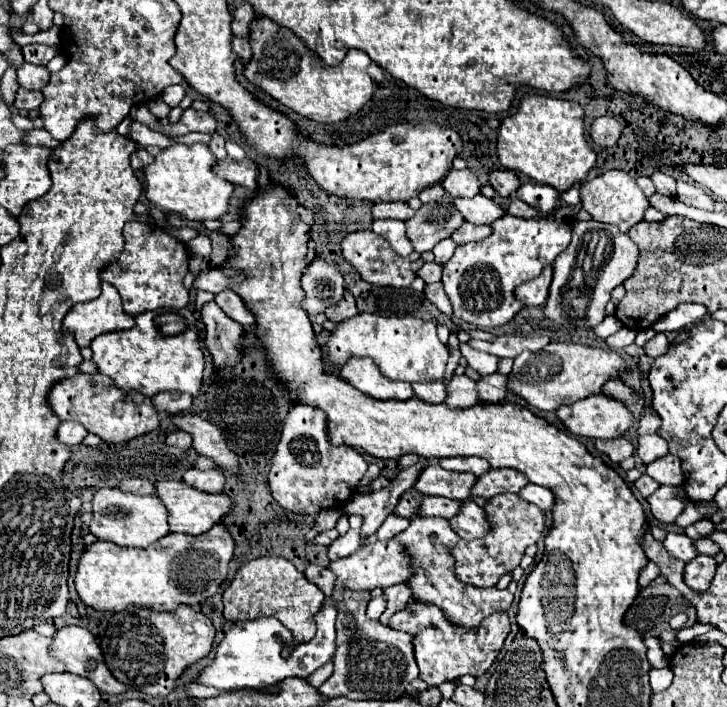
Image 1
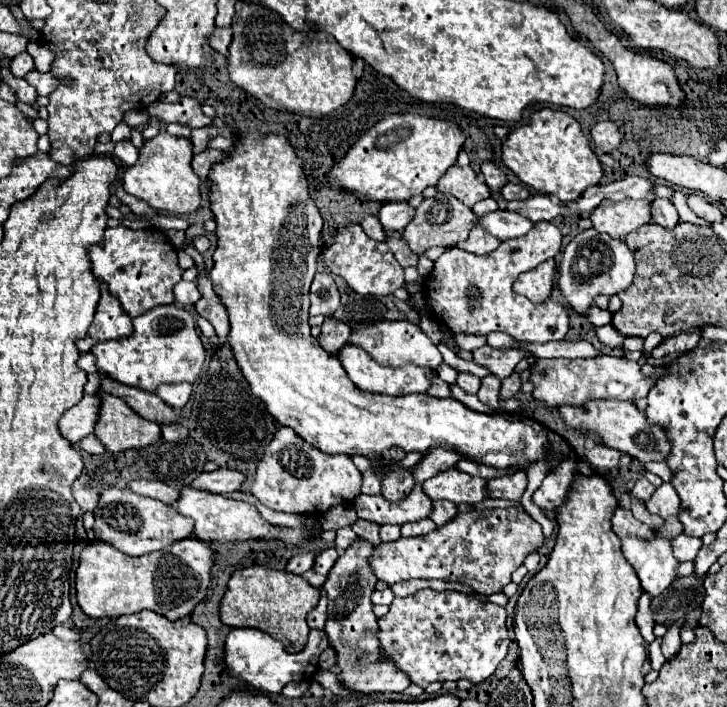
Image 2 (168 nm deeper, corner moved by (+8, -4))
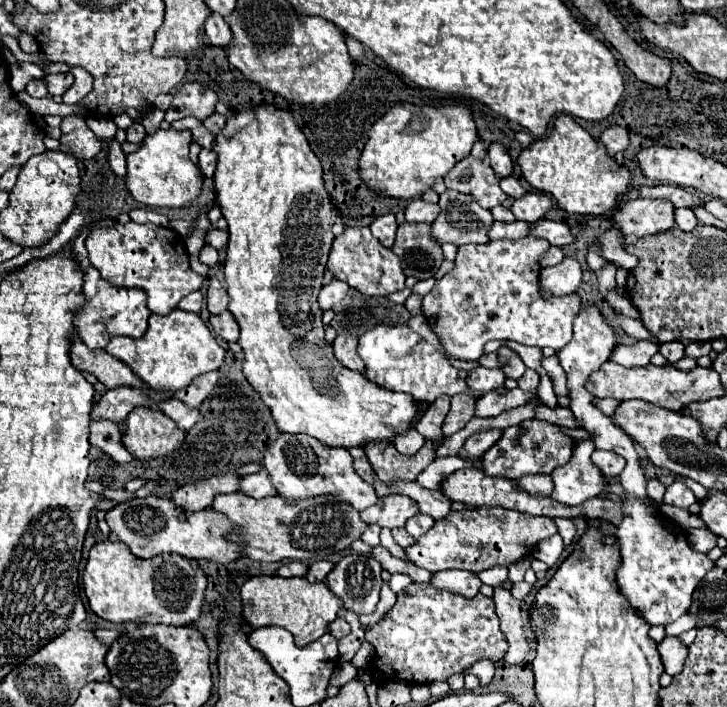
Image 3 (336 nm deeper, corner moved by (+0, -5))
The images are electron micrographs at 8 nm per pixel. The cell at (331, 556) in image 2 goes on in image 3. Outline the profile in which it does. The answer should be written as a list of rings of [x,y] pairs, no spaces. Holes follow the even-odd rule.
[[[316,561],[316,563],[312,563],[312,565],[310,565],[306,579],[308,579],[310,583],[324,581],[324,579],[326,579],[326,575],[332,571],[332,567],[334,567],[334,563],[332,563],[332,561]]]

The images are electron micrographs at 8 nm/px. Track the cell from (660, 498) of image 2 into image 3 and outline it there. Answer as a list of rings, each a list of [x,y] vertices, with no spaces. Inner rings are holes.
[[[676,479],[670,487],[666,487],[664,503],[666,505],[672,505],[672,507],[688,509],[692,503],[696,503],[696,497],[694,497],[694,493],[680,479]]]

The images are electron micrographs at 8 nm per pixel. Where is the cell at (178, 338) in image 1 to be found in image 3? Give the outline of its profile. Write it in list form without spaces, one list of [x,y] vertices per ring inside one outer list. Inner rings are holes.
[[[174,309],[168,315],[150,315],[144,337],[114,337],[106,345],[106,351],[112,357],[124,361],[150,389],[172,391],[186,387],[202,373],[216,371],[226,355],[226,351],[216,343],[210,329],[204,325],[204,321],[198,315],[184,313],[180,309]]]

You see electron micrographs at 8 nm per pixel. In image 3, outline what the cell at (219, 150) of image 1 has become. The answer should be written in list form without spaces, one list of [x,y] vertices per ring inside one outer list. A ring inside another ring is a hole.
[[[210,115],[204,123],[202,123],[214,137],[224,129],[224,125],[226,125],[226,119],[222,117],[222,115]]]

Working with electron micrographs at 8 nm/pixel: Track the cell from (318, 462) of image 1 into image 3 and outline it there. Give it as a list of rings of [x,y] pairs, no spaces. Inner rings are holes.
[[[282,433],[278,441],[268,447],[264,455],[264,467],[268,469],[270,481],[278,491],[278,497],[282,497],[284,501],[290,503],[310,497],[332,497],[352,505],[356,511],[364,511],[378,497],[374,487],[366,483],[362,477],[358,477],[352,465],[354,465],[354,457],[348,453],[348,449],[326,447],[310,435]]]

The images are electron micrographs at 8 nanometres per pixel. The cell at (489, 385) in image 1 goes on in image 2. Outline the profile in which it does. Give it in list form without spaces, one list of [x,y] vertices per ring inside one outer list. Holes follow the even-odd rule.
[[[514,372],[512,376],[504,378],[502,380],[502,388],[500,388],[500,398],[502,398],[502,404],[506,398],[510,396],[516,396],[520,392],[520,386],[522,386],[522,380],[520,380],[520,372]]]

